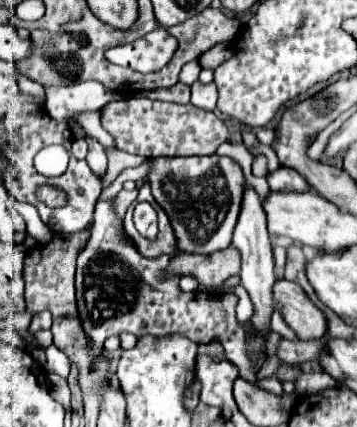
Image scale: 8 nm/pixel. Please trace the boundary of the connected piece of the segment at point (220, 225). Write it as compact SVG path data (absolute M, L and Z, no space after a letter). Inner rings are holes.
M158 157L154 159L154 167L150 175L146 177L152 187L152 195L166 209L174 233L178 237L178 249L186 253L214 253L220 249L226 249L232 241L232 231L238 219L240 201L242 201L242 169L240 165L230 157Z

